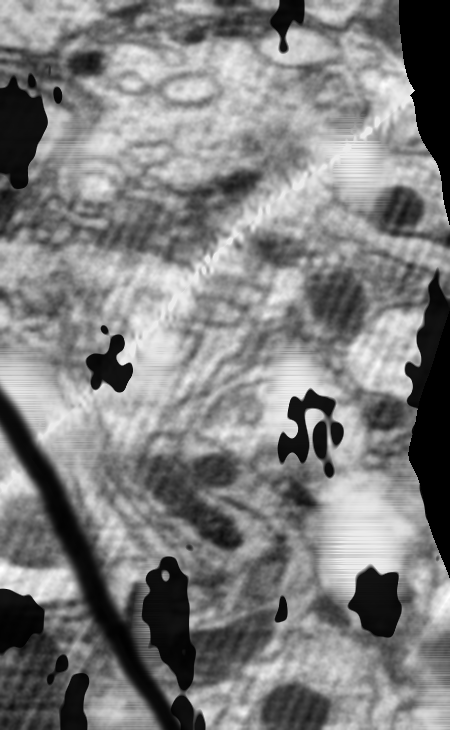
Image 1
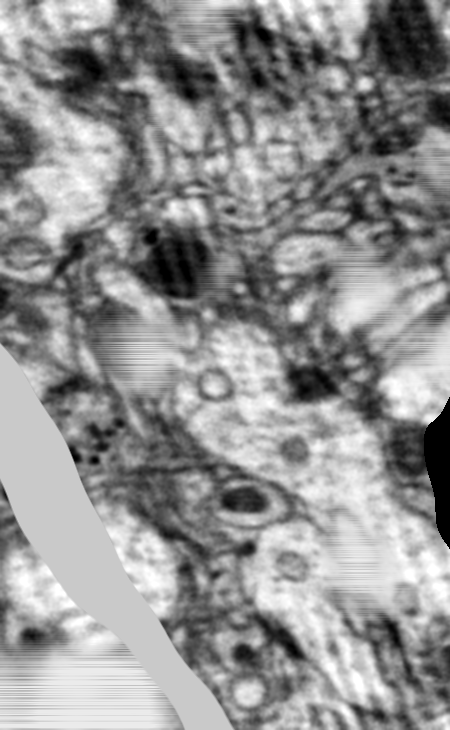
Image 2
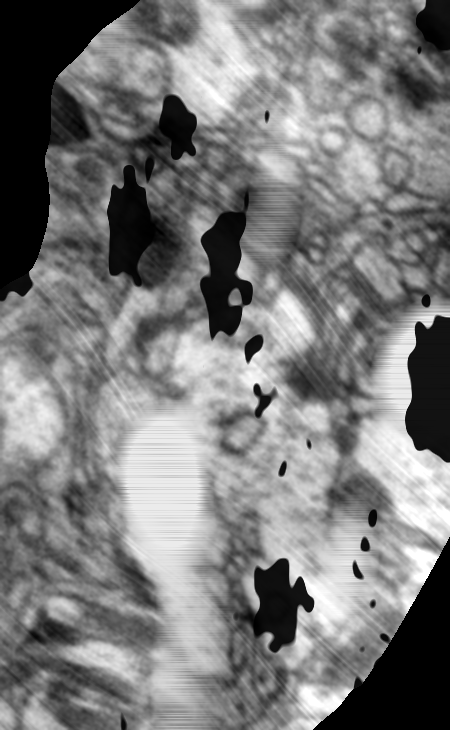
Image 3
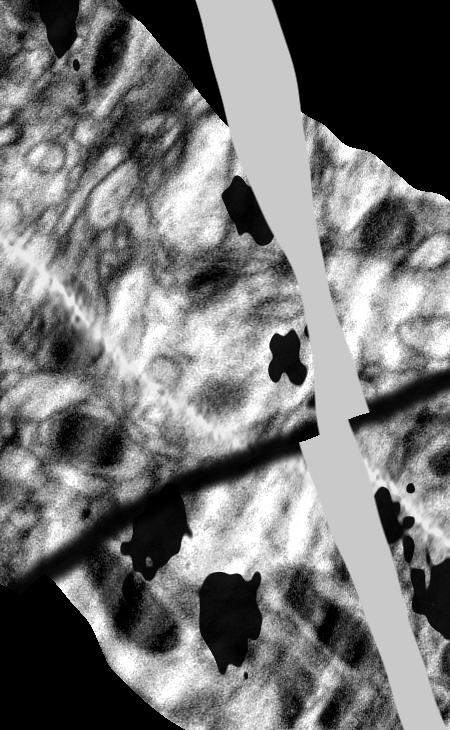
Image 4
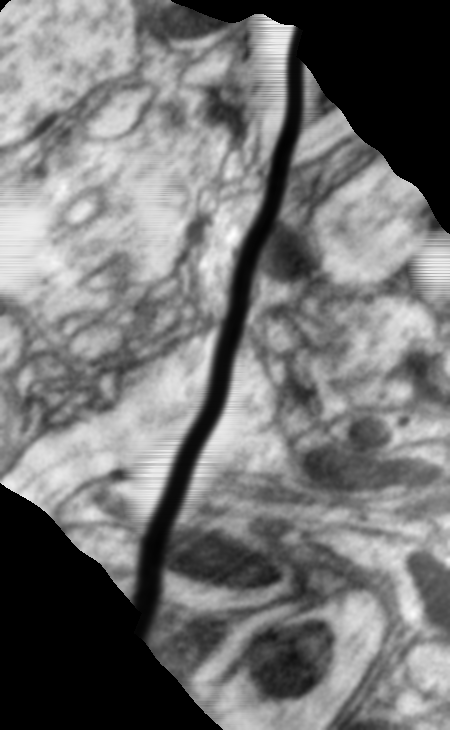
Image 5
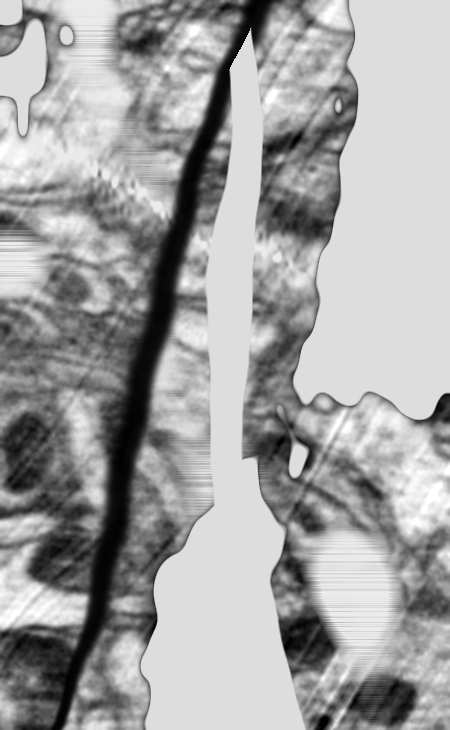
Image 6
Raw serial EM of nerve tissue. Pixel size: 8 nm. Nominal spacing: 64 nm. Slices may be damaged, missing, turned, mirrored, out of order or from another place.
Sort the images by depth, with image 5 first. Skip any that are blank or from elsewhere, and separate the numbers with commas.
5, 1, 6, 3, 2, 4

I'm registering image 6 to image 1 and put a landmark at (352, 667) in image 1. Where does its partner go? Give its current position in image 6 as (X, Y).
(440, 653)

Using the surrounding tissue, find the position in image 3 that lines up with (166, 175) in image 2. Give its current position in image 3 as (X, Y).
(282, 125)

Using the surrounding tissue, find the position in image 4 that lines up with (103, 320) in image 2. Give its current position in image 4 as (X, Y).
(69, 436)

